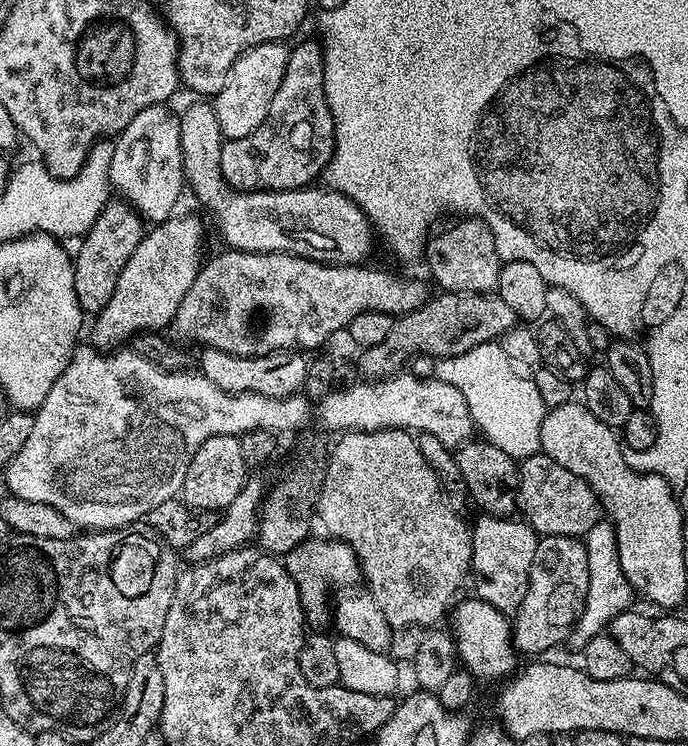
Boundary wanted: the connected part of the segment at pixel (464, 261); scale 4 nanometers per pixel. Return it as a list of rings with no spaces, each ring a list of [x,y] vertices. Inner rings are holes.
[[[460,218],[445,232],[431,237],[426,244],[426,261],[432,276],[446,292],[491,292],[498,286],[502,263],[494,246],[494,234],[479,218]]]

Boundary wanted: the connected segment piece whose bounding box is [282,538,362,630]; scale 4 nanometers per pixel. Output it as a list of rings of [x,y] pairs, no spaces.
[[[335,538],[323,539],[307,539],[298,547],[291,549],[282,560],[284,567],[292,576],[292,581],[298,586],[300,604],[304,607],[304,619],[316,630],[323,629],[325,627],[323,624],[329,623],[329,600],[333,586],[347,586],[357,583],[362,576],[360,561],[356,559],[351,546]]]

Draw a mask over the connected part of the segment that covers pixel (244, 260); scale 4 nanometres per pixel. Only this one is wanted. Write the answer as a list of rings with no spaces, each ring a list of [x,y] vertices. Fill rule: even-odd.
[[[223,250],[224,252],[220,252],[217,254],[216,257],[213,258],[212,261],[205,263],[203,267],[201,267],[200,273],[196,275],[194,278],[194,286],[190,286],[190,290],[186,290],[186,298],[182,298],[182,306],[178,306],[178,310],[176,311],[176,319],[174,321],[174,328],[177,328],[178,331],[181,332],[182,335],[185,336],[188,340],[197,340],[198,343],[200,343],[200,346],[207,346],[209,348],[217,348],[218,350],[222,350],[223,352],[229,352],[231,356],[237,357],[237,358],[247,358],[250,356],[265,356],[266,354],[270,354],[271,352],[283,352],[285,350],[296,350],[296,349],[304,349],[309,350],[308,348],[316,348],[319,346],[319,344],[324,344],[327,342],[328,339],[331,338],[332,332],[340,332],[343,333],[345,329],[347,329],[347,326],[349,322],[351,322],[354,318],[358,316],[358,314],[362,314],[363,312],[385,312],[386,315],[393,317],[393,318],[399,318],[408,312],[413,312],[414,310],[418,310],[421,308],[424,303],[427,302],[428,299],[430,299],[430,291],[428,292],[428,288],[426,285],[423,284],[420,280],[398,280],[394,275],[388,273],[388,272],[382,272],[378,268],[364,268],[368,266],[361,266],[360,264],[320,264],[317,262],[317,260],[307,260],[306,258],[302,258],[301,256],[295,256],[294,254],[290,254],[289,252],[239,252],[239,251],[233,251],[233,250]],[[256,308],[260,312],[265,312],[266,315],[268,315],[268,321],[264,324],[264,329],[261,330],[261,332],[255,332],[254,329],[252,329],[252,315],[255,314]]]

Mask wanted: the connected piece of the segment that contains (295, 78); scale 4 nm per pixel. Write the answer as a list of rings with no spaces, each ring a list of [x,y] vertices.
[[[316,40],[291,45],[282,86],[274,93],[262,126],[246,134],[246,138],[223,141],[222,174],[230,186],[258,192],[307,188],[332,161],[336,135],[328,99],[324,97],[324,50],[321,41]]]

